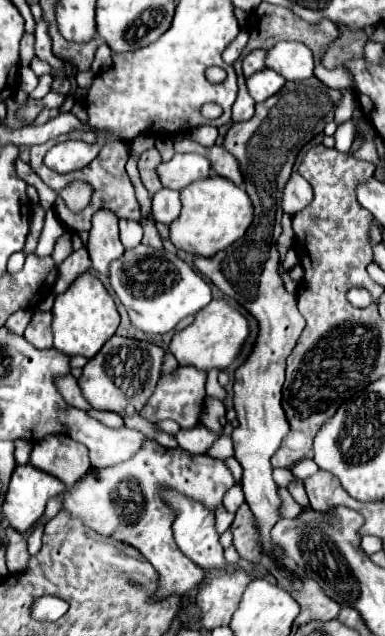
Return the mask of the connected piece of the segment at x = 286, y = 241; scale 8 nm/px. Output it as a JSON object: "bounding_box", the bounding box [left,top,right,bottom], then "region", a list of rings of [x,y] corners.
{"bounding_box":[279,215,295,249],"region":[[[283,215],[283,233],[281,233],[281,237],[279,237],[279,245],[281,247],[285,247],[285,249],[291,249],[293,247],[293,243],[295,243],[295,233],[293,233],[293,229],[291,229],[291,215]]]}

